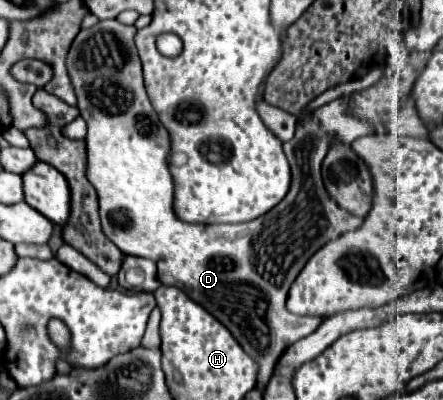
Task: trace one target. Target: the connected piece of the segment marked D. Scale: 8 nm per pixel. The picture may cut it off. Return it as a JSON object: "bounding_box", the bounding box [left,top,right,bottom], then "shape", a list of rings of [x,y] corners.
{"bounding_box":[67,20,387,382],"shape":[[[107,20],[95,28],[81,30],[73,40],[73,46],[67,56],[67,70],[77,94],[77,108],[87,122],[87,178],[99,194],[99,212],[103,232],[111,242],[125,254],[143,256],[157,264],[159,280],[167,286],[177,286],[193,302],[199,302],[207,312],[211,312],[227,330],[241,340],[241,348],[259,362],[257,382],[267,382],[273,374],[273,366],[279,356],[299,338],[315,332],[321,324],[321,318],[315,316],[295,316],[285,308],[287,290],[293,278],[303,270],[307,260],[329,240],[337,238],[343,232],[355,230],[359,218],[347,214],[339,208],[333,198],[327,194],[321,178],[321,162],[327,154],[327,146],[333,140],[343,140],[351,144],[351,138],[385,132],[387,128],[379,122],[367,122],[355,116],[349,110],[349,98],[337,98],[321,108],[309,120],[299,122],[297,134],[289,140],[283,150],[291,164],[291,188],[289,194],[263,218],[253,220],[253,244],[251,244],[251,224],[189,224],[177,218],[173,210],[175,200],[175,182],[169,172],[169,150],[171,136],[161,124],[151,100],[145,92],[141,58],[135,46],[135,26],[119,24],[117,20]]]}

